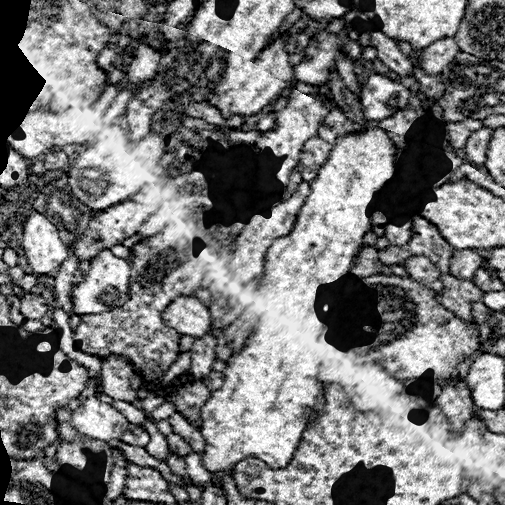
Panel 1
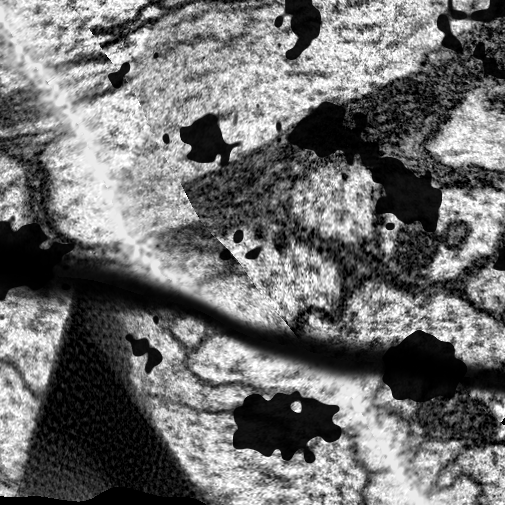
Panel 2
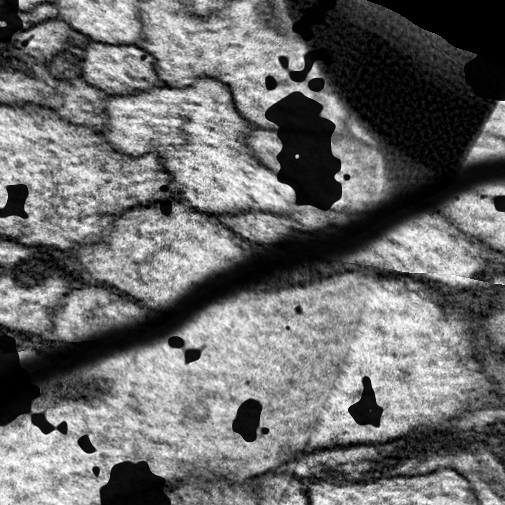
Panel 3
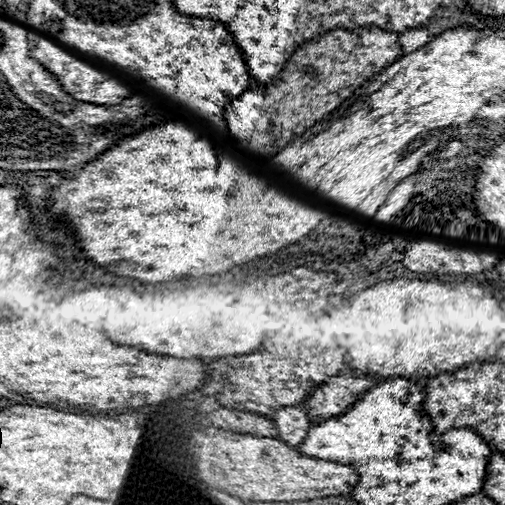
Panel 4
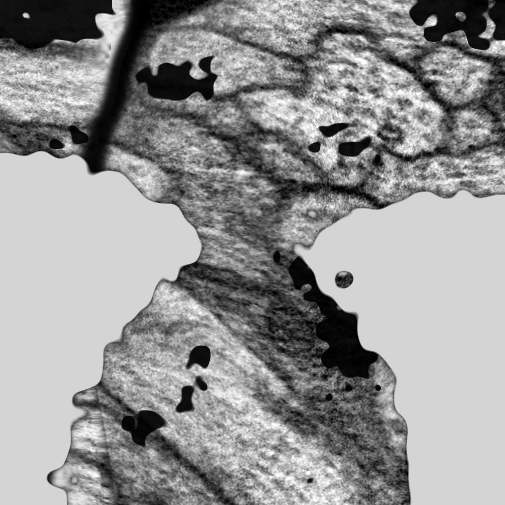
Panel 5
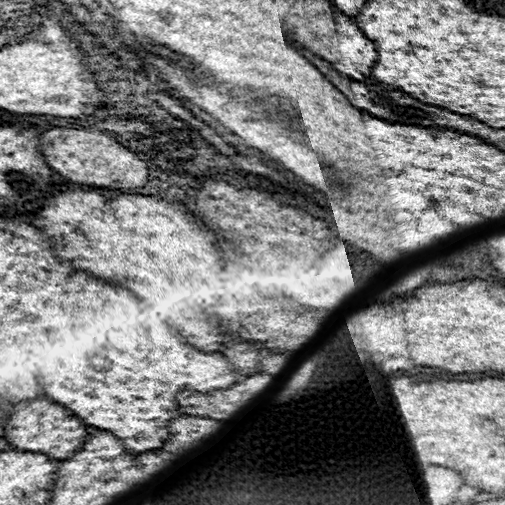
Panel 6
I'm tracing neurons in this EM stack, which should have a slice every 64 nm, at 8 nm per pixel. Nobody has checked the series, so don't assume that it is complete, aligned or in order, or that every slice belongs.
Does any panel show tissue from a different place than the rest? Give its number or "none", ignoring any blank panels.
1

